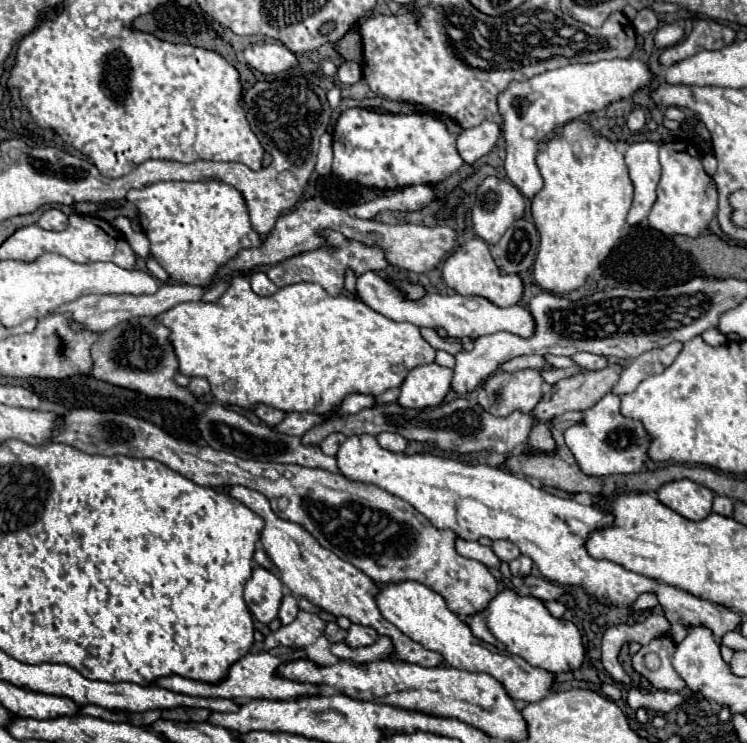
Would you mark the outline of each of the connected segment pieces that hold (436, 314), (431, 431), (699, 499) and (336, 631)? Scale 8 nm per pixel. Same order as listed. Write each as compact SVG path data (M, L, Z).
M366 272L358 278L358 294L362 296L364 304L368 304L370 308L374 308L376 312L384 314L390 320L396 322L410 322L418 328L428 326L428 328L444 328L448 338L480 338L480 336L488 336L494 332L512 332L518 336L532 336L534 332L534 320L532 314L516 304L516 306L508 306L508 308L500 308L496 304L492 304L486 298L480 296L462 296L462 294L454 294L454 296L440 296L440 294L424 294L418 300L408 300L398 288L394 288L388 280L384 280L382 276L378 276L376 272Z
M454 398L448 402L442 402L436 408L428 410L410 410L402 408L400 404L378 404L374 408L366 408L354 416L334 416L326 422L314 426L302 436L304 444L320 444L328 434L342 432L346 436L360 436L360 434L372 434L378 436L380 432L398 432L406 440L420 440L420 442L432 442L438 444L440 450L448 452L480 452L480 450L496 450L500 454L512 452L516 446L528 444L528 434L532 426L536 424L534 414L524 412L512 412L508 418L498 418L488 414L482 406L466 400L466 398Z
M674 480L658 490L658 500L688 520L704 520L712 512L714 492L692 480Z
M328 622L326 624L326 632L324 632L324 636L330 640L330 642L342 642L344 640L344 630L336 624L336 622Z

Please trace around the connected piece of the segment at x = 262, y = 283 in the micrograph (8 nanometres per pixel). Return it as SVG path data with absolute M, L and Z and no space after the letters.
M254 270L248 280L250 280L252 290L254 290L256 294L260 294L260 296L268 296L268 294L274 294L274 292L278 290L278 286L276 286L262 270Z

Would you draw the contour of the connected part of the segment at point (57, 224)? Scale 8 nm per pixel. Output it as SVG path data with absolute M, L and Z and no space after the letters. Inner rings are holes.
M50 208L42 214L38 224L46 230L64 230L68 226L68 216L58 208Z

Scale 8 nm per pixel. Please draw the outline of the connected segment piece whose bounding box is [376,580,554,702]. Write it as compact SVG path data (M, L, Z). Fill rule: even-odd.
M404 580L404 582L392 582L392 584L378 584L378 588L380 592L376 594L376 604L382 616L388 622L392 622L400 632L404 632L410 640L422 644L428 650L442 654L446 664L450 664L452 668L490 674L504 686L508 696L514 700L538 702L540 698L548 694L554 682L554 676L548 670L534 668L520 656L508 654L504 650L498 650L474 638L472 632L468 630L468 624L462 618L458 618L454 612L450 612L446 608L444 598L436 594L434 590L430 590L428 586L414 580Z

